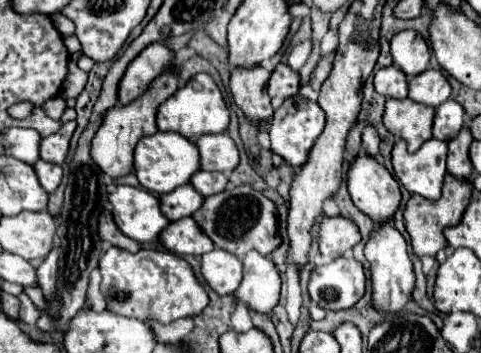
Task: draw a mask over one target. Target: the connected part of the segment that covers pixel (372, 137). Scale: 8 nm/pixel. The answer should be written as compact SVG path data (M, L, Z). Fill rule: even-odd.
M366 126L364 128L364 134L362 134L362 146L364 146L364 154L368 156L378 156L378 146L380 146L380 138L378 138L378 132L372 128L372 126Z

